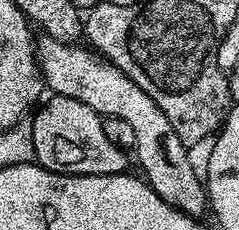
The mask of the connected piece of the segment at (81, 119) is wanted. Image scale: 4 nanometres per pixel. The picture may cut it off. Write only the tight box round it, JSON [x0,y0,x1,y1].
[31,95,130,176]

